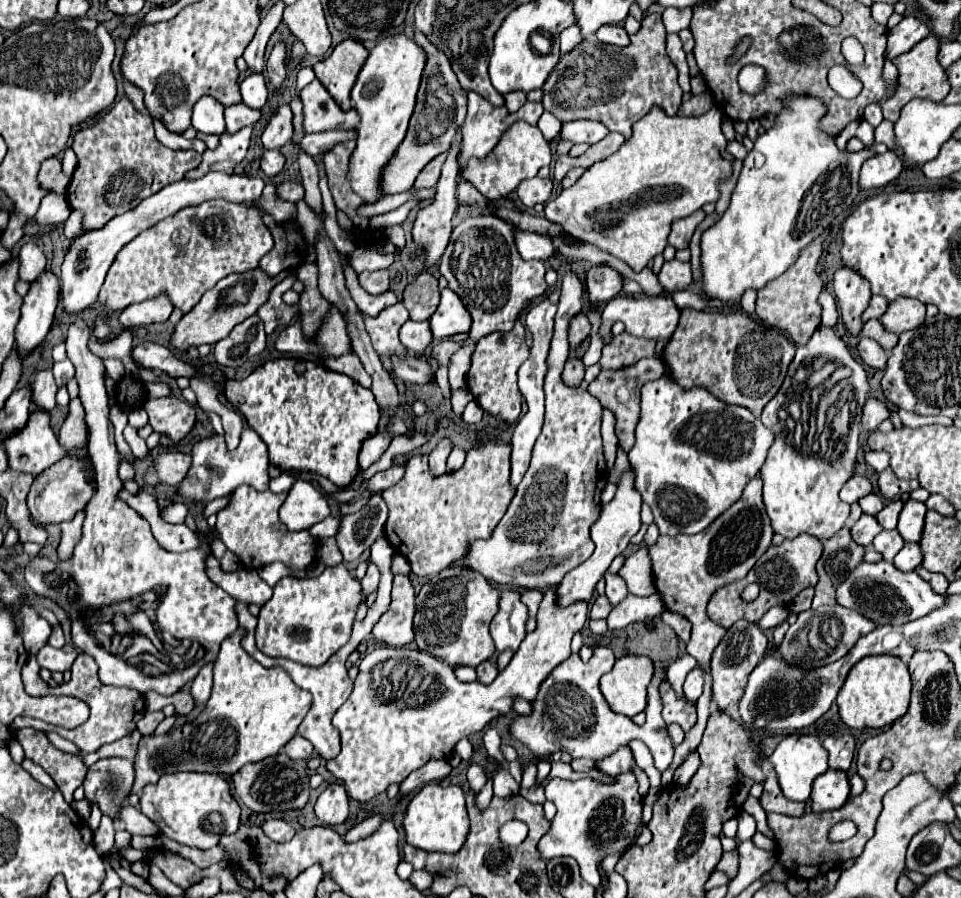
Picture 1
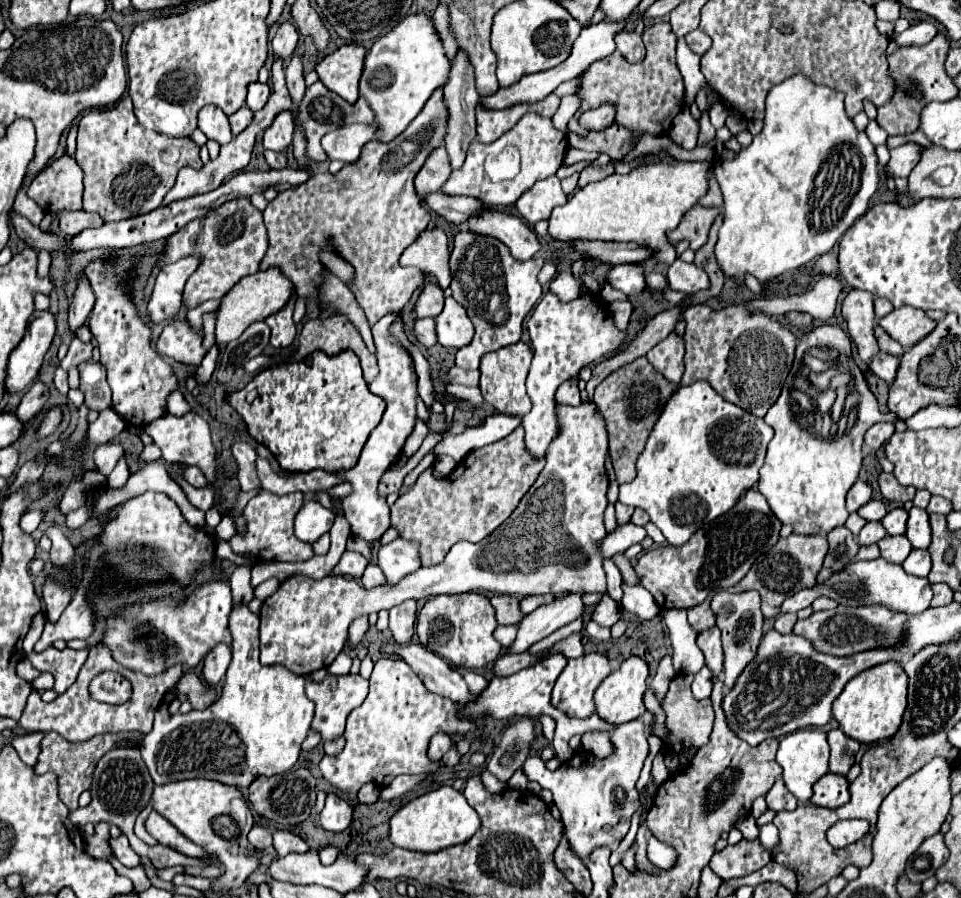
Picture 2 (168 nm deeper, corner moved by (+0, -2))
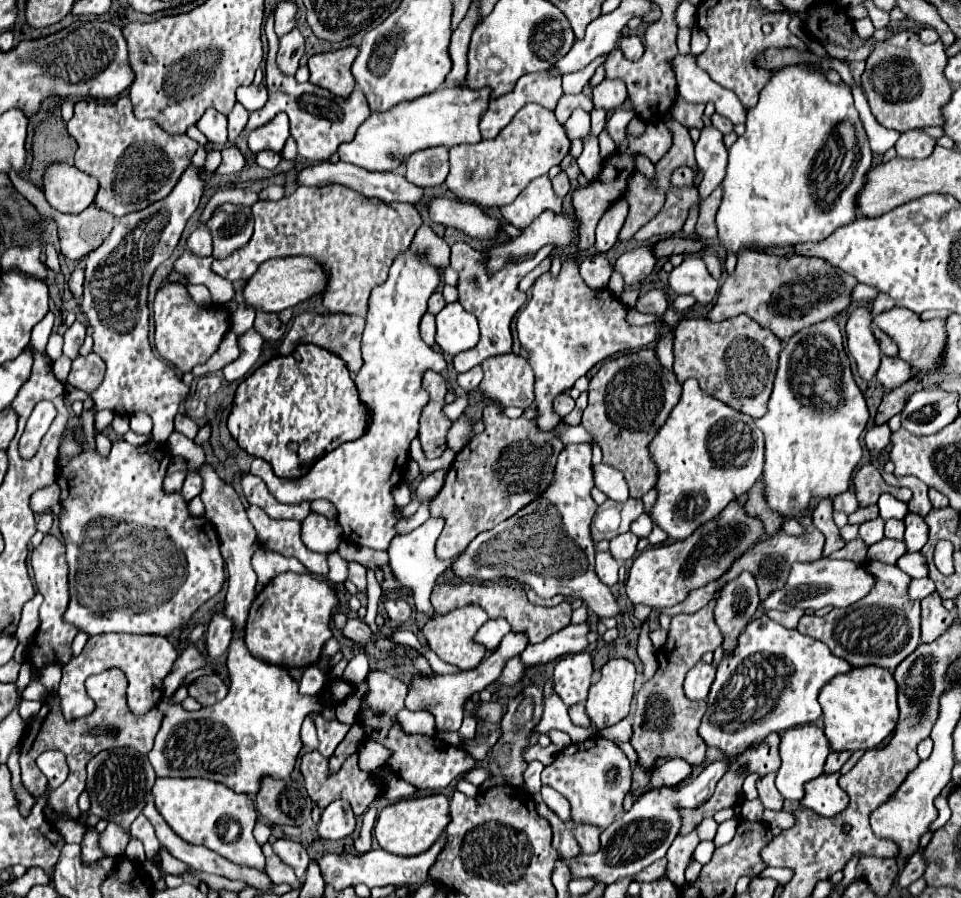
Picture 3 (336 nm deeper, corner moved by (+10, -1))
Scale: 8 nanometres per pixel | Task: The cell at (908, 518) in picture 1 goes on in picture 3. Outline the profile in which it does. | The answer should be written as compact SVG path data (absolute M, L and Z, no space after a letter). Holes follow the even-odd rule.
M907 513L905 517L905 545L907 545L907 551L921 551L921 547L927 543L927 523L923 521L923 517L915 515L915 513Z

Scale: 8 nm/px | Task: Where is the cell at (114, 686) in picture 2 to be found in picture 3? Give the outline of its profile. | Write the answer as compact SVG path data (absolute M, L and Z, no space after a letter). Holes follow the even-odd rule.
M107 669L99 675L91 675L87 678L85 687L89 697L97 705L95 711L85 719L77 719L75 723L65 723L61 709L59 709L59 699L55 693L51 693L45 699L37 717L25 729L25 735L21 741L21 759L19 759L23 785L27 787L31 795L41 795L45 791L47 781L43 775L39 775L35 757L39 757L43 751L49 751L49 749L57 749L65 753L67 765L69 765L69 777L55 791L49 791L49 807L59 813L67 813L71 817L79 817L81 813L77 807L77 797L85 789L85 767L89 759L95 757L95 753L101 753L113 747L131 747L147 755L153 747L153 739L161 725L161 713L157 709L151 709L145 717L135 717L129 713L127 701L125 701L127 679L119 669Z

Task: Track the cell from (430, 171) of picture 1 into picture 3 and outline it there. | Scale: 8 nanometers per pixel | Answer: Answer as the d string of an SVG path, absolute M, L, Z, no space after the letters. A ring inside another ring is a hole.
M429 147L427 151L417 151L407 159L407 181L417 187L437 187L445 181L449 173L447 161L449 147Z

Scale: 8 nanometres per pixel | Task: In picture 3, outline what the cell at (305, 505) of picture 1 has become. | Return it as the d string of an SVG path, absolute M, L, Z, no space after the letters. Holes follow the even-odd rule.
M309 513L301 523L303 543L317 553L331 553L341 543L341 527L337 521L329 521L319 513Z

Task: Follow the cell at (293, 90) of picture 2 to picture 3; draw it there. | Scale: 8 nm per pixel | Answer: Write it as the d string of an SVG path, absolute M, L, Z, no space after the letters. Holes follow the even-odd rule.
M291 29L287 35L281 37L277 61L283 75L295 75L299 69L299 57L305 53L305 39L299 29Z

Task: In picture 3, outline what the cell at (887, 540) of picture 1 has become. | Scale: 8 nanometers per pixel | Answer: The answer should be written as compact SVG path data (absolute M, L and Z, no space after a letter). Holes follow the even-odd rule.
M881 539L879 543L873 543L867 551L867 561L881 561L887 565L895 565L897 559L905 553L905 543L895 539Z

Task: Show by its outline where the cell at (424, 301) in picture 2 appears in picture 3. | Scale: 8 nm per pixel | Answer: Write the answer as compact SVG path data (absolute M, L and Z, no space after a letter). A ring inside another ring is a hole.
M435 291L435 293L431 295L431 299L427 301L427 313L431 313L431 315L437 315L437 313L439 313L443 307L445 307L443 295L441 295L441 291Z

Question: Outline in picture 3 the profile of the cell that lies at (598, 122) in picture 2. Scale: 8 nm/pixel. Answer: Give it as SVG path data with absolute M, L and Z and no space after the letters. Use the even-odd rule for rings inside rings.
M603 79L593 89L593 107L595 109L605 109L607 113L611 113L617 107L621 107L625 99L627 99L627 89L625 89L623 81Z

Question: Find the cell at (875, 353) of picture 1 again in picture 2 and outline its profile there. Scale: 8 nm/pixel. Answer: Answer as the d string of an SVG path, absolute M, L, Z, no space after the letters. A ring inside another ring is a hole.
M877 352L877 356L871 360L873 374L879 376L881 380L889 382L889 384L895 380L897 368L899 368L899 358L897 356L891 356L887 352Z

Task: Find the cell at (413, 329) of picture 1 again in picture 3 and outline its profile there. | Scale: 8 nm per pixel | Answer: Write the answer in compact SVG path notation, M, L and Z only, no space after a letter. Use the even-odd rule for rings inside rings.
M425 313L423 319L421 319L421 325L419 325L419 331L421 331L421 339L429 347L433 347L435 345L435 315Z

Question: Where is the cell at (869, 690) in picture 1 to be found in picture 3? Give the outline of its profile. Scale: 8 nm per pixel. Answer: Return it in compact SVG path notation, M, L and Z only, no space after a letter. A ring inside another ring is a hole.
M853 667L851 673L831 679L821 689L819 703L823 707L825 735L833 751L867 751L877 747L893 733L899 717L897 683L891 671L883 667Z

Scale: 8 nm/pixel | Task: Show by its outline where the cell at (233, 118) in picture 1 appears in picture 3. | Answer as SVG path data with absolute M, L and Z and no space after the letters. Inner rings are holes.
M235 103L235 107L227 115L227 121L229 121L229 141L235 141L241 135L243 127L247 123L247 117L249 117L249 111L243 109L239 103Z

